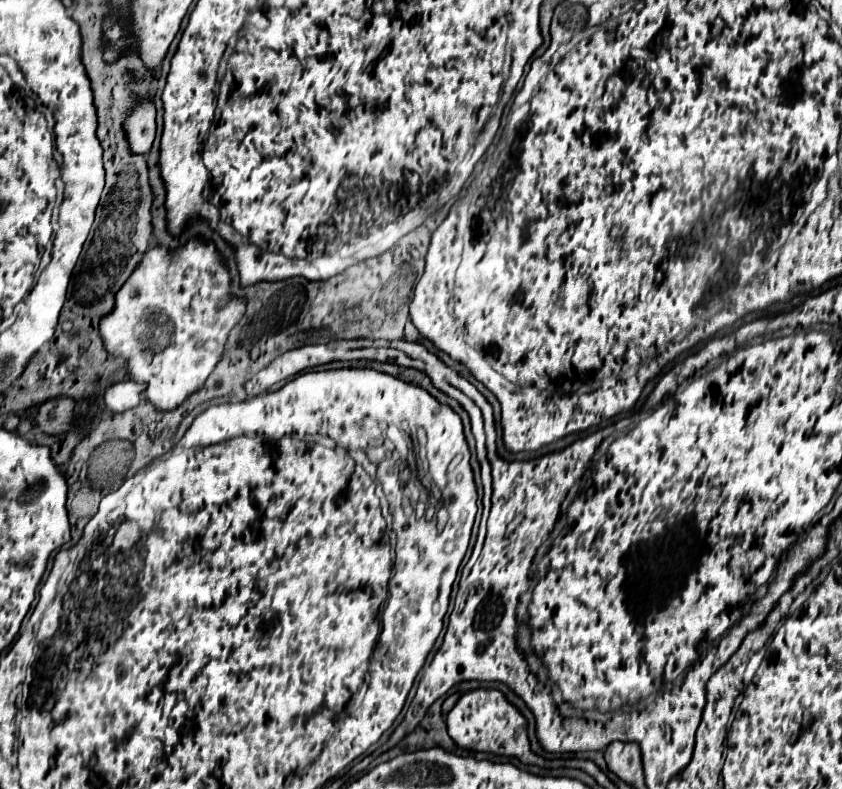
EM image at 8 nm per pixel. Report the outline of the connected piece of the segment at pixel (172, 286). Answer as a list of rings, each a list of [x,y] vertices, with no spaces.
[[[194,239],[186,247],[174,251],[166,247],[150,249],[140,267],[136,267],[124,287],[116,293],[116,307],[100,321],[100,335],[114,357],[128,361],[130,379],[148,385],[142,399],[150,401],[156,409],[170,411],[178,407],[188,395],[198,391],[204,385],[204,379],[214,371],[228,333],[244,315],[244,299],[230,297],[228,291],[228,269],[222,265],[218,251],[212,243]]]

